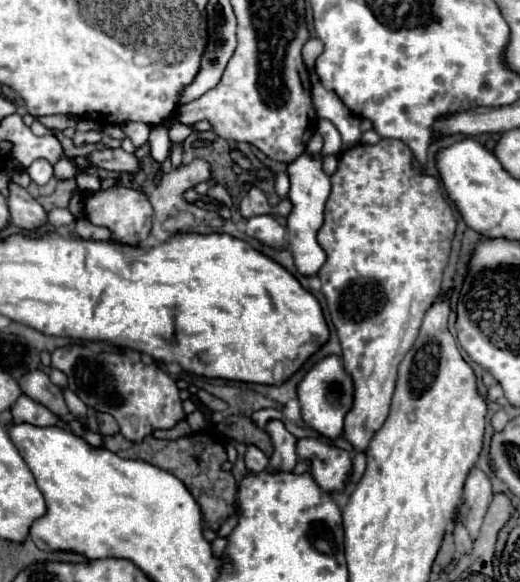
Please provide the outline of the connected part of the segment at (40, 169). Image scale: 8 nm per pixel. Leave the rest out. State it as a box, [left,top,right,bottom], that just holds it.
[27,160,53,186]

